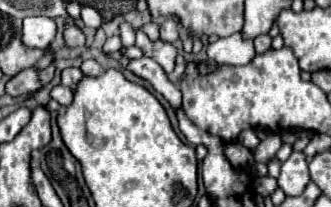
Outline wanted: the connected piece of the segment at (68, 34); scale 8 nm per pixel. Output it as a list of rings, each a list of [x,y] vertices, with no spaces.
[[[66,26],[64,38],[68,46],[84,46],[84,34],[80,32],[78,26]]]

